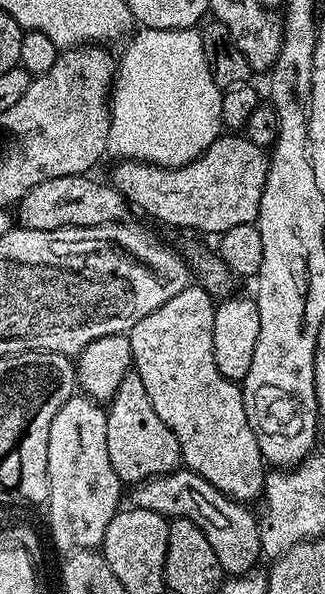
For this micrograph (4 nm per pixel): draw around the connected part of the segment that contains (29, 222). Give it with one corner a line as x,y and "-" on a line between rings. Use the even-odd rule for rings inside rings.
75,174
58,176
58,180
46,180
30,192
26,192
18,203
18,222
26,230
65,230
68,226
101,226
107,222
119,222
130,210
129,203
112,185
95,182
92,176

